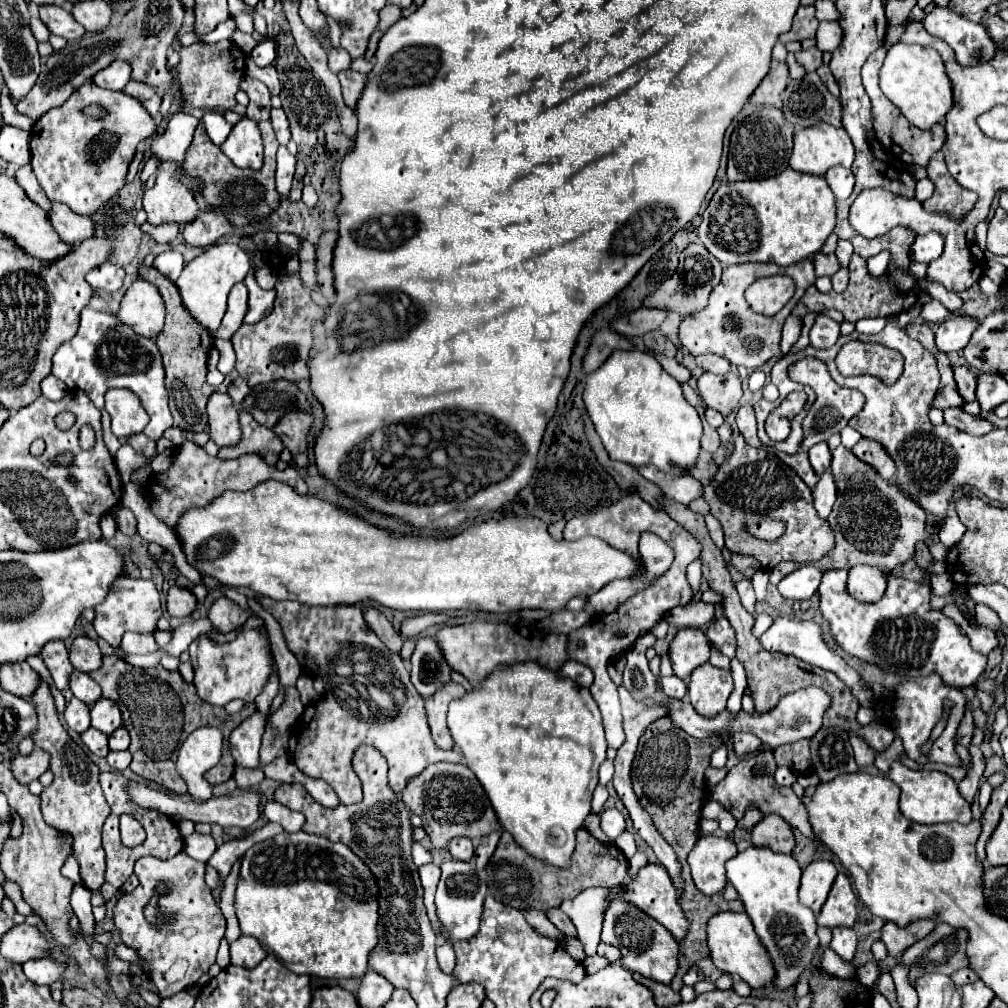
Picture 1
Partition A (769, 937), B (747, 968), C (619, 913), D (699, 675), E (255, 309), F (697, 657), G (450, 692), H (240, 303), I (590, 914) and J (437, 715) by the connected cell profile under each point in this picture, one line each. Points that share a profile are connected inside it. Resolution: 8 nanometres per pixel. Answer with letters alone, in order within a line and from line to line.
A
B
C
D
E
F
G J
H
I

